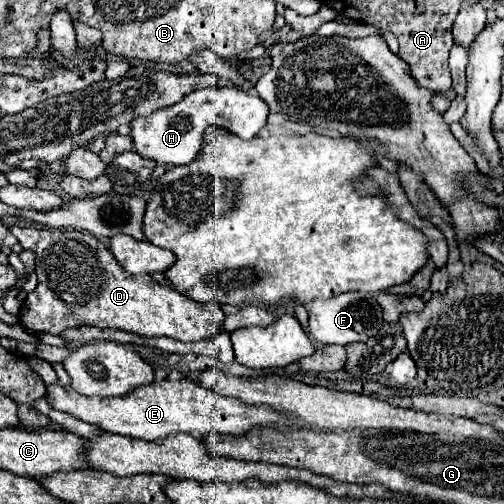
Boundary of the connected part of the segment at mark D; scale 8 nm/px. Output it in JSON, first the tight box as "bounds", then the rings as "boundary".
{"bounds":[11,226,225,342],"boundary":[[[11,226],[13,236],[37,254],[37,288],[27,294],[19,312],[19,324],[33,334],[59,334],[73,326],[97,326],[125,330],[145,338],[167,336],[179,342],[197,342],[213,336],[225,322],[215,304],[199,304],[171,286],[157,284],[149,274],[125,272],[113,254],[89,232],[81,230],[37,230]]]}

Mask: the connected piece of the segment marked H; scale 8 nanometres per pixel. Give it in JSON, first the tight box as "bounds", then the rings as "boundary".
{"bounds":[131,86,269,166],"boundary":[[[215,86],[201,88],[187,94],[181,102],[161,108],[145,118],[135,118],[131,122],[131,138],[137,154],[141,158],[153,160],[167,166],[189,164],[203,144],[203,134],[209,126],[227,128],[243,140],[251,140],[267,122],[269,108],[257,94],[249,94],[237,86]]]}

